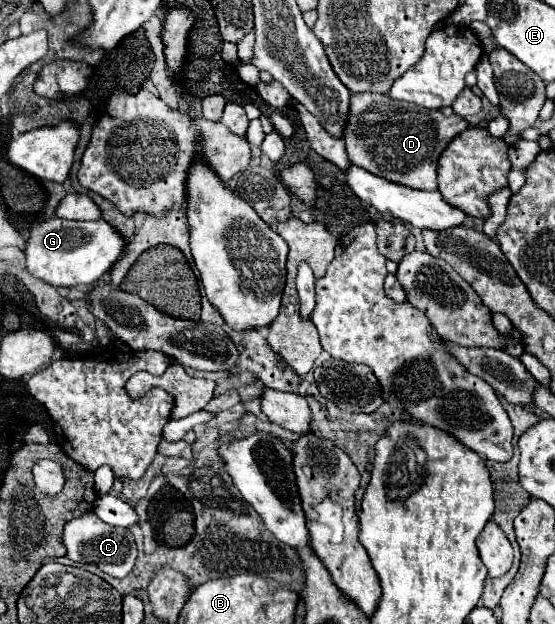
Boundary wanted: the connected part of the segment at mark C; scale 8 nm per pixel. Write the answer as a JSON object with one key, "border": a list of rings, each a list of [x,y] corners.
{"border":[[[84,513],[66,523],[62,541],[66,545],[66,557],[74,563],[92,563],[112,577],[126,577],[136,563],[136,541],[130,529],[112,527],[96,517],[96,513]]]}

